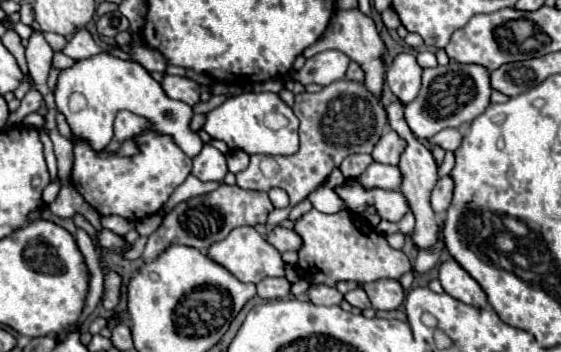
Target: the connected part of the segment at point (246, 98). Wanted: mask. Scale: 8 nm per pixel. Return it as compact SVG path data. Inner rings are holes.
M240 93L234 97L228 97L220 107L210 111L206 115L206 123L202 127L210 137L224 141L230 149L240 149L248 155L260 153L260 155L294 155L298 153L298 119L292 113L292 109L276 95L276 93ZM270 111L280 111L290 119L288 127L272 131L264 125L264 115Z

